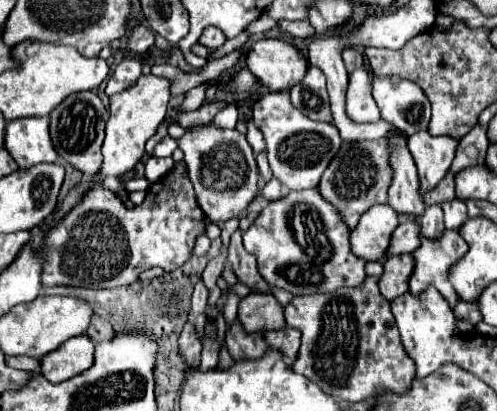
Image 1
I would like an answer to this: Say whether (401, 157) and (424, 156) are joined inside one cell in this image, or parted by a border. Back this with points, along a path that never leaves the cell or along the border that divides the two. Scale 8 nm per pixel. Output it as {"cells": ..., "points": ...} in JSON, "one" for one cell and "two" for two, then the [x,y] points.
{"cells":"two","points":[[409,136],[408,146],[410,147],[411,155],[413,156],[413,159],[415,160],[415,165],[418,169],[418,192],[419,195],[423,198]]}

